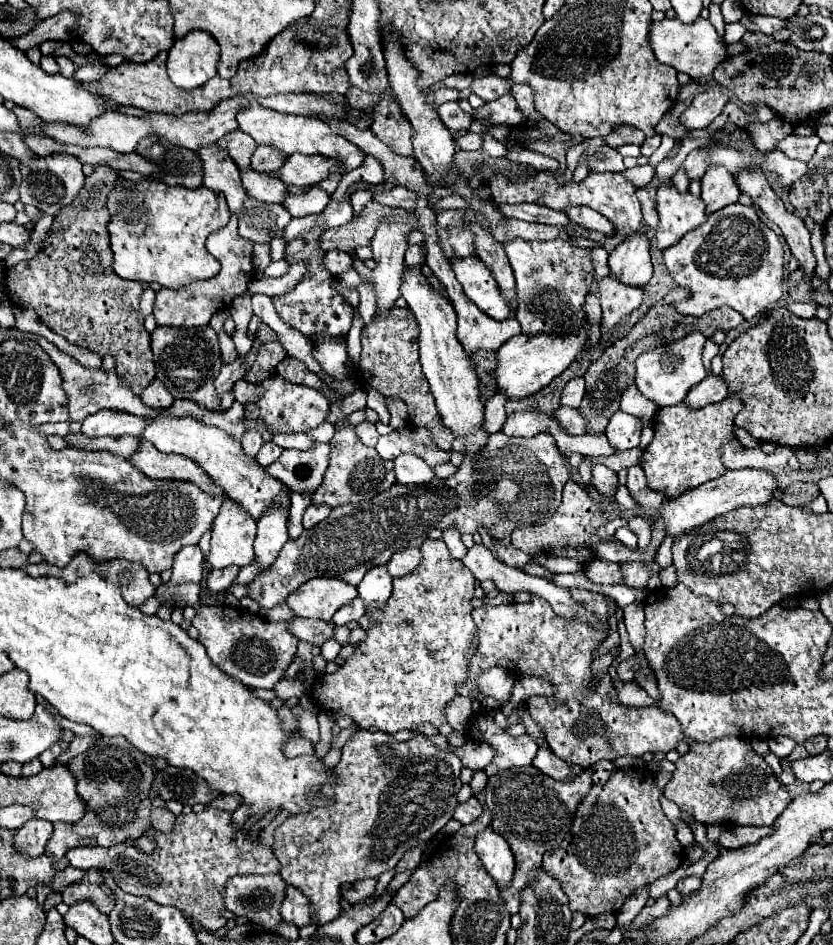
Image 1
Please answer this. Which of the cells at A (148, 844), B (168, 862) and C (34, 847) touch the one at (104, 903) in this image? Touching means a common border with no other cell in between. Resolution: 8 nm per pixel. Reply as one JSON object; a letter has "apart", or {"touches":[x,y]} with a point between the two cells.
{"A":"apart","B":{"touches":[93,868]},"C":"apart"}

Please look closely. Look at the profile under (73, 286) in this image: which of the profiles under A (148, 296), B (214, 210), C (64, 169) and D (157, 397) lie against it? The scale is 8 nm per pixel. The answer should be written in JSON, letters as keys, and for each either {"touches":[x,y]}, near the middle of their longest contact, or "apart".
{"A":{"touches":[139,304]},"B":{"touches":[109,239]},"C":{"touches":[74,198]},"D":{"touches":[146,386]}}

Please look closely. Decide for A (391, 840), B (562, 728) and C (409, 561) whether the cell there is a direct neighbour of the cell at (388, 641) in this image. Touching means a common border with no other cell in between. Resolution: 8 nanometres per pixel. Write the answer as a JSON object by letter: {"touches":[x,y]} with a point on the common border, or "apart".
{"A":{"touches":[384,732]},"B":{"touches":[475,651]},"C":{"touches":[414,568]}}

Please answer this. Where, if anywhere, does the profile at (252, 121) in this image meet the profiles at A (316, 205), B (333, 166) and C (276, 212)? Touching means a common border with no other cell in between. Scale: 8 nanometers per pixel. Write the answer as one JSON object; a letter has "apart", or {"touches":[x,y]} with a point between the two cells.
{"A":"apart","B":{"touches":[323,156]},"C":"apart"}

